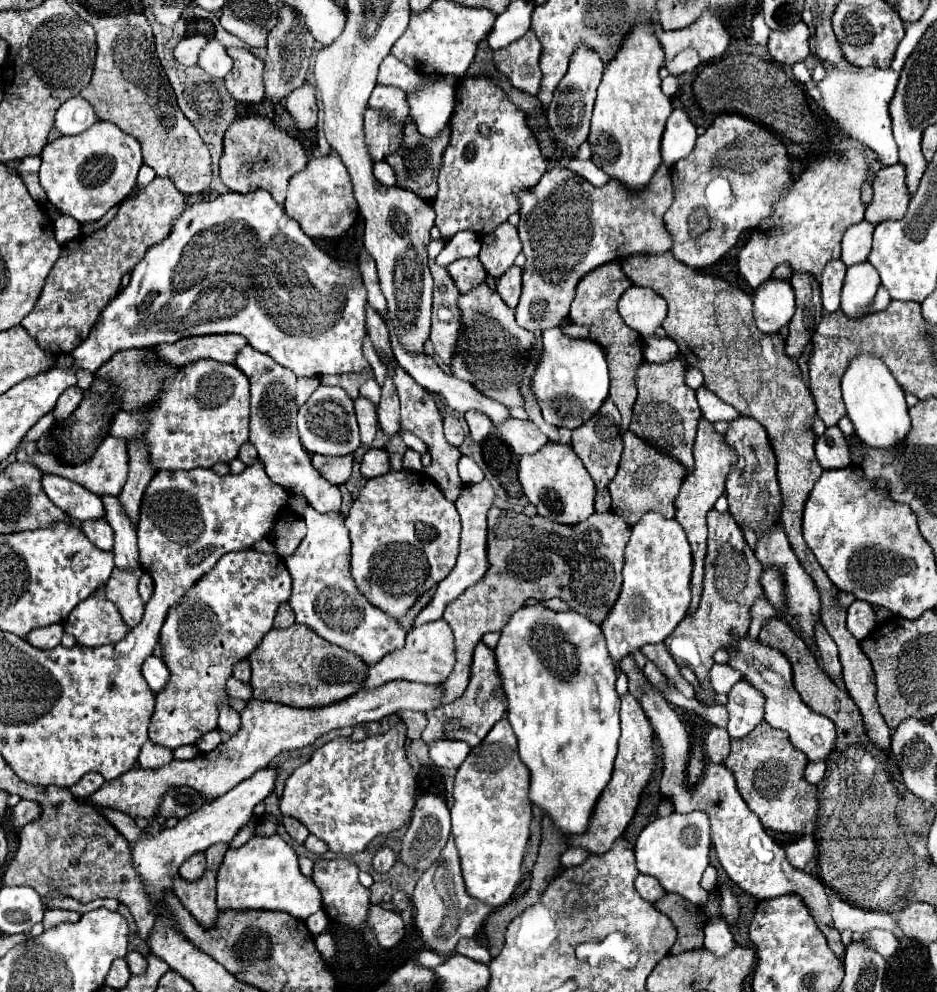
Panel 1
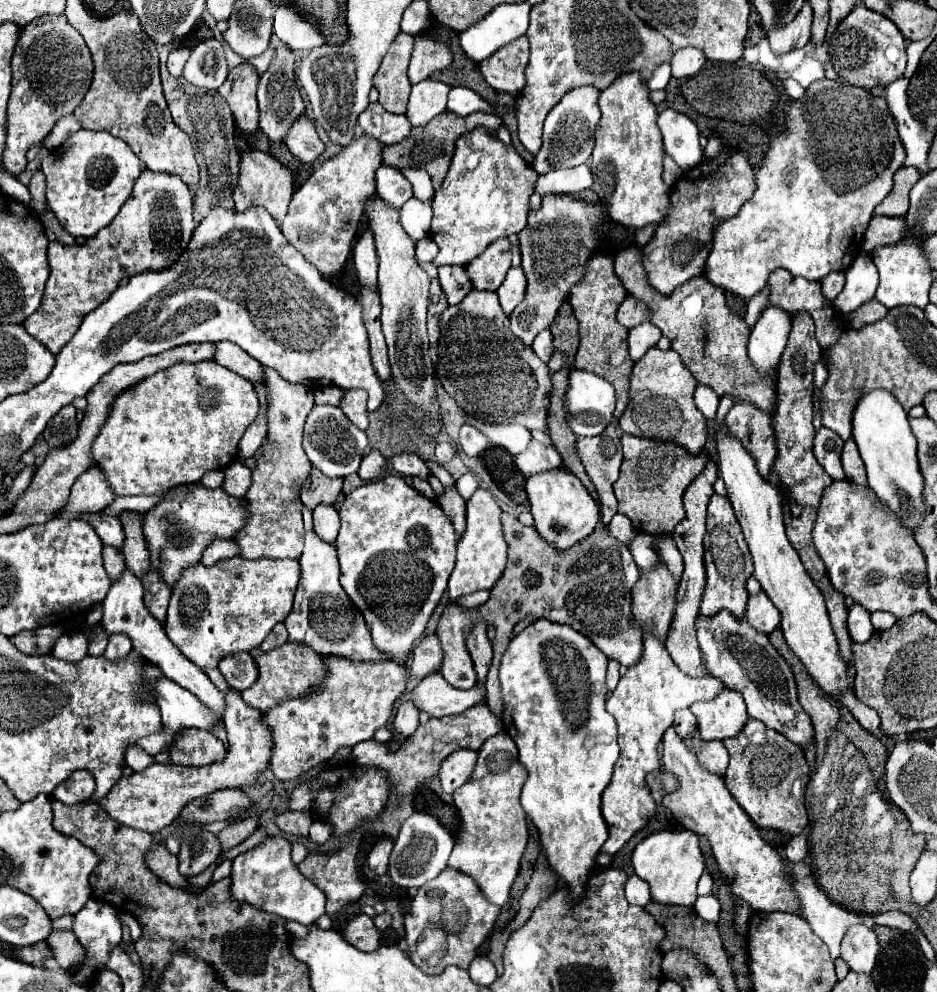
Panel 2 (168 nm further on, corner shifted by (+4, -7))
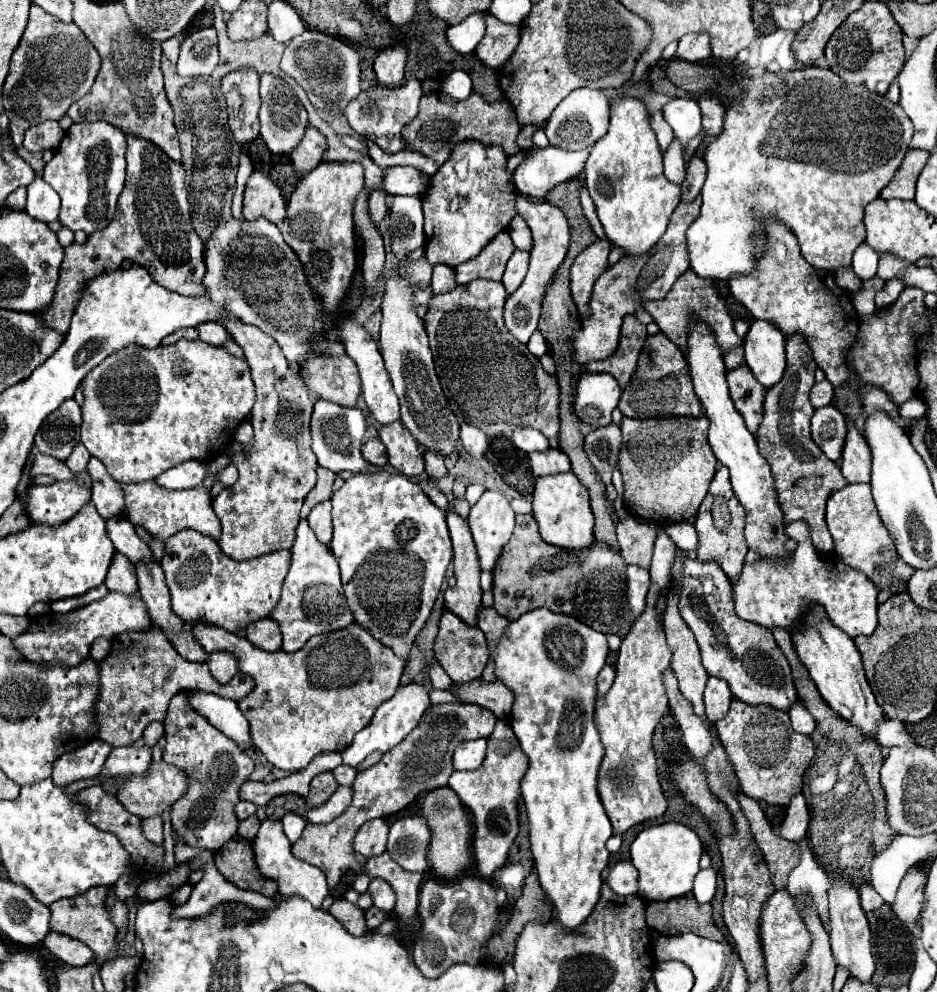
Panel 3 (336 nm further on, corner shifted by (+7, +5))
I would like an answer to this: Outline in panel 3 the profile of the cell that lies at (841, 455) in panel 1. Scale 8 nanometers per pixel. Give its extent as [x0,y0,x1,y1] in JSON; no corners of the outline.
[811,405,845,463]

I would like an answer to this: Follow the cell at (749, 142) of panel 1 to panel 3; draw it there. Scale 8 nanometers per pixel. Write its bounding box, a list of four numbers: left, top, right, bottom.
[573,195,701,365]

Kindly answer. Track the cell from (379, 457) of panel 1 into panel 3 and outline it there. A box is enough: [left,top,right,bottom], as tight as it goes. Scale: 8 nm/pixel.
[361,439,387,467]

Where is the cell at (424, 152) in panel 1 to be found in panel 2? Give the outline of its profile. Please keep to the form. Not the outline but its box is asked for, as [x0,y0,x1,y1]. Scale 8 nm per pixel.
[382,111,502,189]

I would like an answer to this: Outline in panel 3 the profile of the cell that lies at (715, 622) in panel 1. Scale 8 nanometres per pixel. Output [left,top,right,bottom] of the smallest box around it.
[695,467,747,583]

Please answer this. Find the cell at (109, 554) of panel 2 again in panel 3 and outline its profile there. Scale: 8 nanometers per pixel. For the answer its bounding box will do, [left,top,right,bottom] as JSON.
[105,553,137,595]

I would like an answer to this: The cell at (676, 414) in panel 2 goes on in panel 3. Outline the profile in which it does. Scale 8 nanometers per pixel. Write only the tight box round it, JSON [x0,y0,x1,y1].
[619,333,703,419]

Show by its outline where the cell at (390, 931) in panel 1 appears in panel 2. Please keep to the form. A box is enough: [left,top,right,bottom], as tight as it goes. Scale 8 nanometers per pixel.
[344,913,380,951]

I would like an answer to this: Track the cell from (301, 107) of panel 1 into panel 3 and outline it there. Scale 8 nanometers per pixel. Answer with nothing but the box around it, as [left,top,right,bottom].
[291,125,327,175]

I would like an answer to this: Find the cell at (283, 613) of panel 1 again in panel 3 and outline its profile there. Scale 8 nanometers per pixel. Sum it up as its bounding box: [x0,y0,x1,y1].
[247,619,281,651]

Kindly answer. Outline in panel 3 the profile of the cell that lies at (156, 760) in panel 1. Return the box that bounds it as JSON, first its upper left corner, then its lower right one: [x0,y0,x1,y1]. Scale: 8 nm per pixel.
[97,629,255,747]

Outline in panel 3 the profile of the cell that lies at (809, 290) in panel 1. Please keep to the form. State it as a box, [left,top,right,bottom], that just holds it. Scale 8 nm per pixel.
[757,339,845,553]

